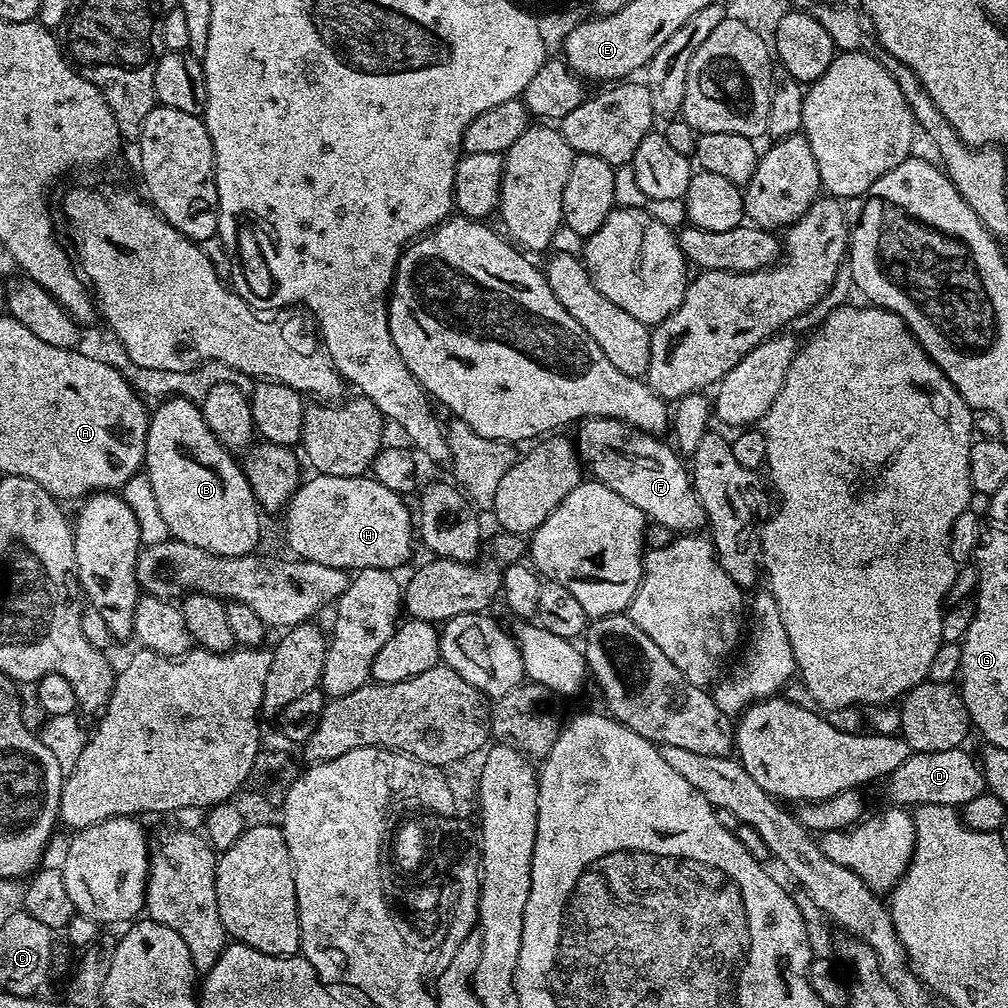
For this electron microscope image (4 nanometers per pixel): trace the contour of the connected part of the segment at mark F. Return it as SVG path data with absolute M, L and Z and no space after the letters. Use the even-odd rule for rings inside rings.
M611 416L588 418L579 425L578 451L593 477L614 494L638 506L649 521L669 528L672 534L696 534L705 527L706 513L692 488L689 469L679 460L671 443L663 444L651 432L643 432ZM584 424L584 425L582 425ZM581 427L581 428L580 428ZM677 456L677 457L676 457Z

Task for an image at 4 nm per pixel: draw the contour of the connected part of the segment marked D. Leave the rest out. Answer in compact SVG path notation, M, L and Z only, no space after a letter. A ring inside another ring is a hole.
M963 747L950 750L940 750L937 753L912 752L886 778L888 796L896 806L942 806L943 808L959 809L974 798L983 796L986 792L984 771L980 768L980 761L975 755L964 752Z

